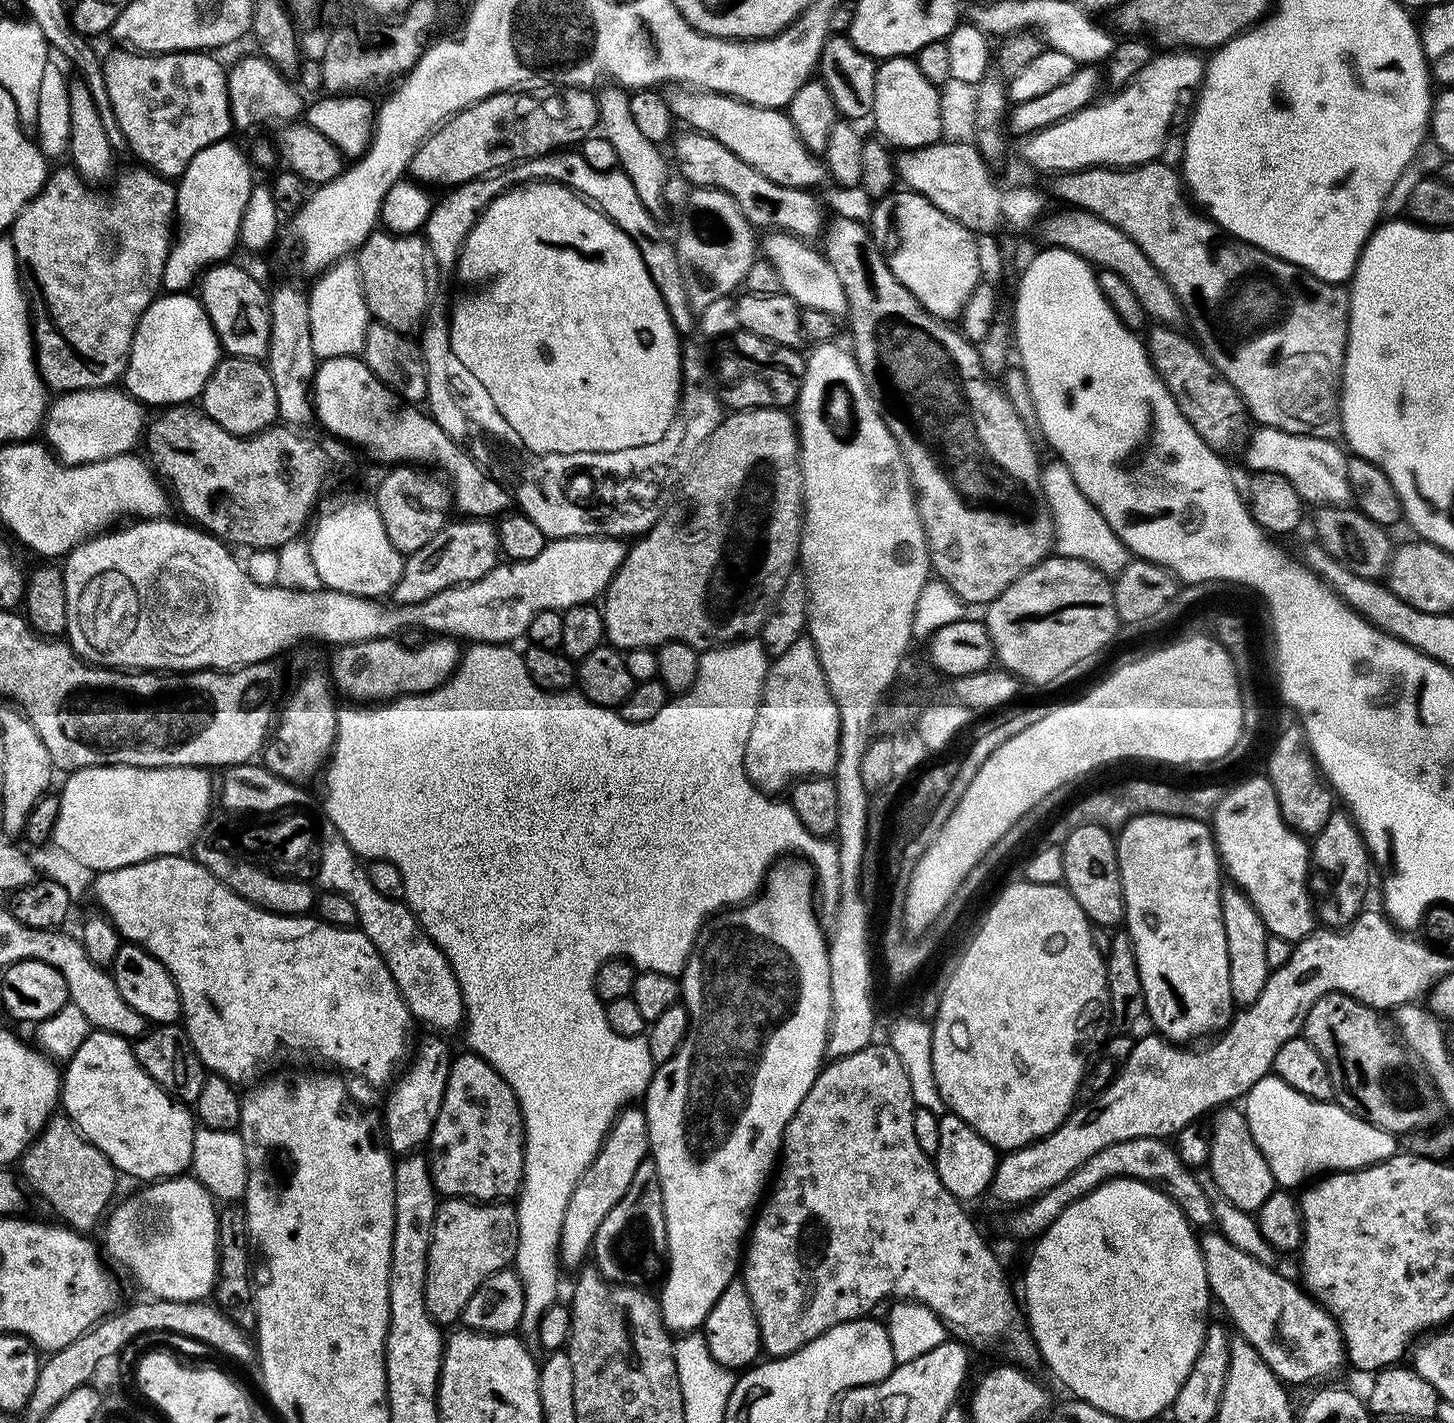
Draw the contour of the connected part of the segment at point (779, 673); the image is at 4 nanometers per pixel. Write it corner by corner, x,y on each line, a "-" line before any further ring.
785,654
775,657
774,663
771,665
770,671
767,673
764,684
764,698
760,701
760,709
756,715
754,726
750,730
750,738
744,747
744,769
748,771
748,777
752,779
752,783
760,789
761,792
769,794
780,794
776,792
787,793
797,782
805,778
824,778
832,774
835,770
836,759
839,754
839,734
840,734
840,711
838,706
832,700
832,696
828,693
828,684
824,680
824,671
819,660
815,655
808,656
792,656
793,654

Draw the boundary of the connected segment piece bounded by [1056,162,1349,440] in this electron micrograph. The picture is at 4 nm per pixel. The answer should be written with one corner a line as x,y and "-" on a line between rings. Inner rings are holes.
1160,163
1141,164
1138,168
1125,168
1123,170
1093,168
1069,172
1057,179
1060,181
1056,184
1056,192
1068,203
1066,205
1092,212
1095,216
1101,216
1103,220
1110,222
1115,228
1121,228
1140,247
1142,254
1146,254
1146,258
1150,258
1150,262
1162,273
1166,282
1174,290
1174,294
1180,300
1180,305
1190,317
1190,324
1192,320
1193,326
1196,327
1197,334
1195,333
1195,335
1208,357
1212,359
1212,364
1227,378
1230,386
1234,386
1234,390
1238,390
1238,394
1244,399
1247,415
1251,419
1253,416
1257,425
1286,430
1290,434
1298,434
1299,436
1317,436
1327,440
1339,437
1342,432
1340,427
1340,382
1344,370
1344,351
1348,348
1349,293
1343,287
1327,284
1325,280
1319,280
1309,276
1307,272
1301,272
1290,262
1277,256
1271,256
1268,252
1262,251
1261,248
1237,240
1235,236
1223,232
1213,220
1209,220
1199,211
1196,211
1197,213
1191,212
1188,209
1189,201
1182,191
1182,180
1177,169
1175,172
1174,169
1167,168
1166,165

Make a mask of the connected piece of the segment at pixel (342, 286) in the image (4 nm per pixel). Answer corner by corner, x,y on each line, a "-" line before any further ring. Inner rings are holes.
332,266
321,271
316,280
316,285
312,288
312,293
307,293
306,303
310,314
310,334
312,335
312,345
317,350
332,348
328,350
356,350
361,347
362,334
367,333
370,327
370,313
368,304
364,301
364,283
360,280
359,267
340,268

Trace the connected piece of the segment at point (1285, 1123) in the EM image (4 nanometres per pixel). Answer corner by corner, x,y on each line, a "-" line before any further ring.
1275,1074
1263,1076
1251,1088
1243,1097
1242,1111
1262,1158
1266,1158
1277,1185
1284,1190
1295,1189
1295,1184
1303,1185
1329,1170
1365,1168
1398,1152
1393,1133
1350,1114
1335,1102
1306,1098

